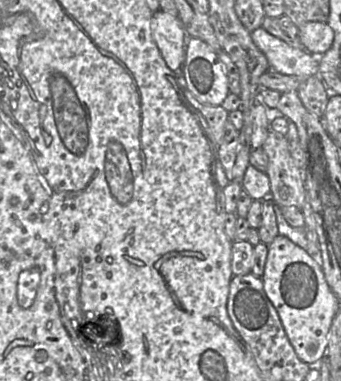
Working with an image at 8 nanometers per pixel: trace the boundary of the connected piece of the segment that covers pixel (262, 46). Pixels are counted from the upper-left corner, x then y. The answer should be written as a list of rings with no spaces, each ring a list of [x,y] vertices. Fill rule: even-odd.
[[[261,27],[251,32],[251,38],[267,58],[269,68],[275,72],[309,77],[319,69],[321,55],[313,55],[303,47],[294,47]]]

